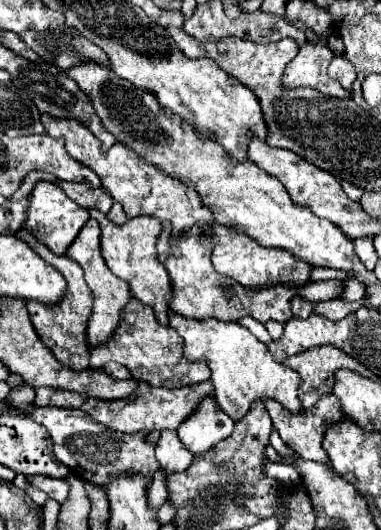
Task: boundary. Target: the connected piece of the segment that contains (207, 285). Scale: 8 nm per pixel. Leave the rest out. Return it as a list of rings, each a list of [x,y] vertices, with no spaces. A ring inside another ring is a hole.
[[[162,223],[158,259],[166,267],[172,279],[170,309],[184,317],[194,317],[194,319],[216,317],[220,321],[238,321],[240,317],[250,315],[260,323],[266,323],[270,319],[286,323],[292,317],[290,301],[298,289],[276,283],[276,287],[264,287],[264,291],[248,291],[248,287],[240,287],[240,283],[236,283],[234,279],[228,279],[226,275],[216,273],[210,263],[210,255],[212,255],[212,229],[210,227],[212,225],[208,223],[206,227],[208,231],[200,231],[200,225],[196,225],[192,227],[192,231],[188,231],[188,235],[172,235],[168,223]]]

